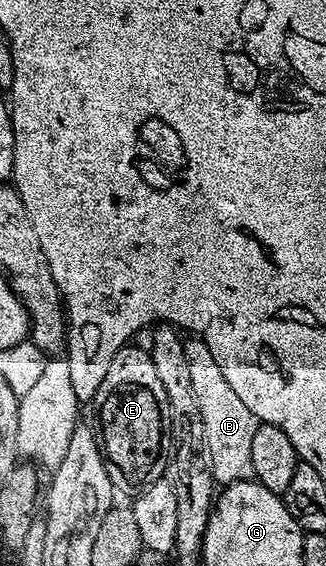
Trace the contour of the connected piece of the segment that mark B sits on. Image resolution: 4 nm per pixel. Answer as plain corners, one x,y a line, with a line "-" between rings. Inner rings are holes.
197,337
185,340
188,373
192,377
192,389
200,409
200,417
204,425
204,441
206,442
206,462
210,465
210,476
215,484
239,483
241,479
254,479
252,469
252,436
256,434
258,419
236,397
232,385
224,381
224,373
220,373
220,365
208,353
208,345

